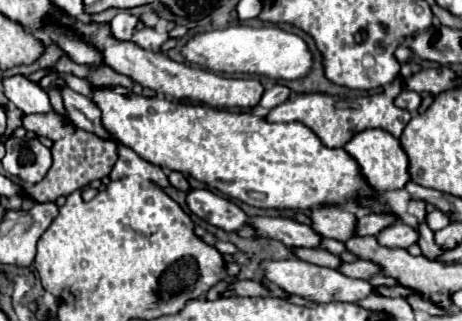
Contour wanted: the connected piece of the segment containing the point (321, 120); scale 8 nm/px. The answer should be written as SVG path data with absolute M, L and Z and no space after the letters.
M398 76L390 86L384 88L382 94L374 96L360 96L352 100L342 100L338 96L328 96L328 94L302 94L292 100L286 100L284 104L272 108L266 116L268 122L302 122L308 126L326 148L342 148L354 134L368 130L368 128L382 128L390 132L392 136L400 138L402 130L410 122L410 114L402 108L394 106L394 98L402 92L404 78Z

